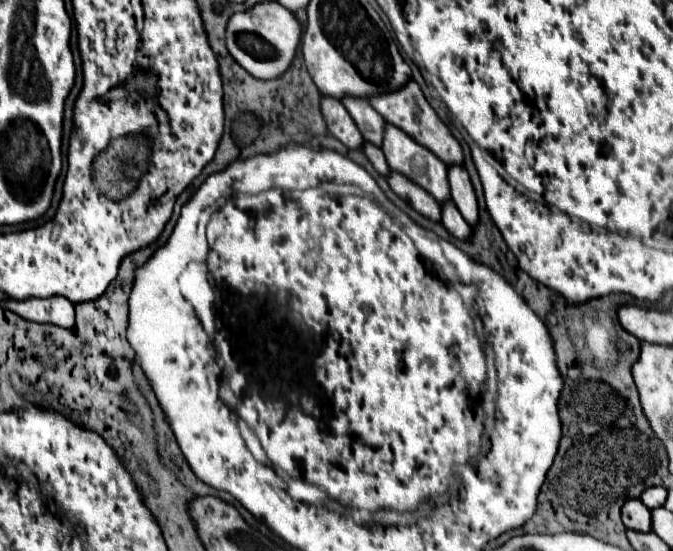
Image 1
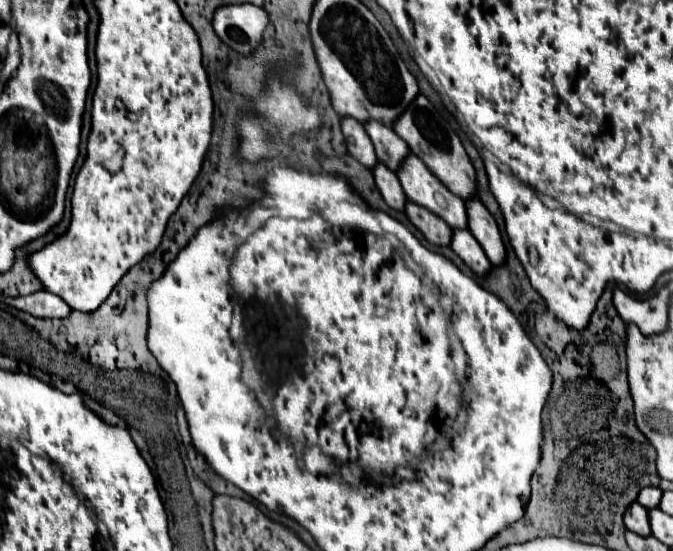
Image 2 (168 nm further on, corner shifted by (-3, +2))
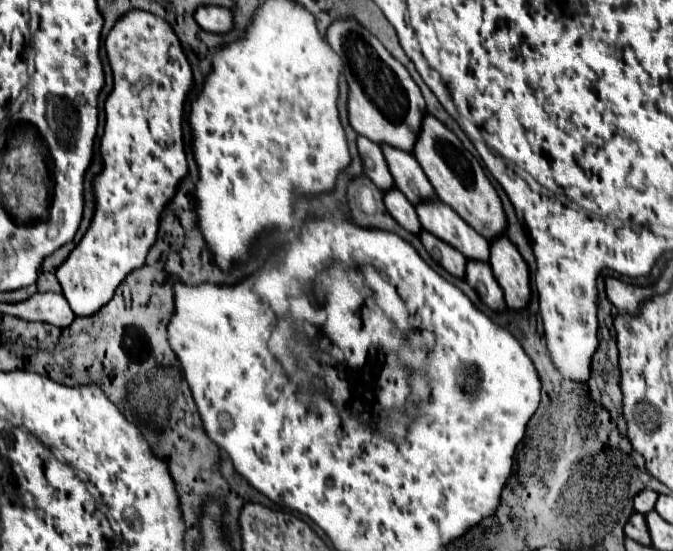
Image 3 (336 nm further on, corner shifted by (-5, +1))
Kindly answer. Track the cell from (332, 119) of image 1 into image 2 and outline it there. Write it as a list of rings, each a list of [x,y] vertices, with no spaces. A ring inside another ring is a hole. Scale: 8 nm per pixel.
[[[342,118],[342,132],[346,136],[348,152],[362,164],[368,166],[368,170],[374,170],[378,164],[378,158],[374,154],[374,146],[364,130],[364,126],[352,118]]]

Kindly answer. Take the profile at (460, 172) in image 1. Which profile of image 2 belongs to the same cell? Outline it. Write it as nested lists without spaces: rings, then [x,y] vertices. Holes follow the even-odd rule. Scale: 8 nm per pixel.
[[[478,198],[466,202],[466,208],[468,208],[468,224],[472,236],[480,242],[492,266],[500,266],[500,262],[504,262],[504,242],[498,224],[494,222],[492,214],[482,206]]]

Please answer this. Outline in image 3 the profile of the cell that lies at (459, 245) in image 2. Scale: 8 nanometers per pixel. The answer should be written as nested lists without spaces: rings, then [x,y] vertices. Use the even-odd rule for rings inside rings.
[[[468,259],[466,261],[466,281],[476,289],[476,293],[480,295],[480,299],[490,307],[502,307],[504,303],[504,293],[500,289],[500,285],[496,283],[492,269],[488,263],[484,261],[476,261],[476,259]]]

